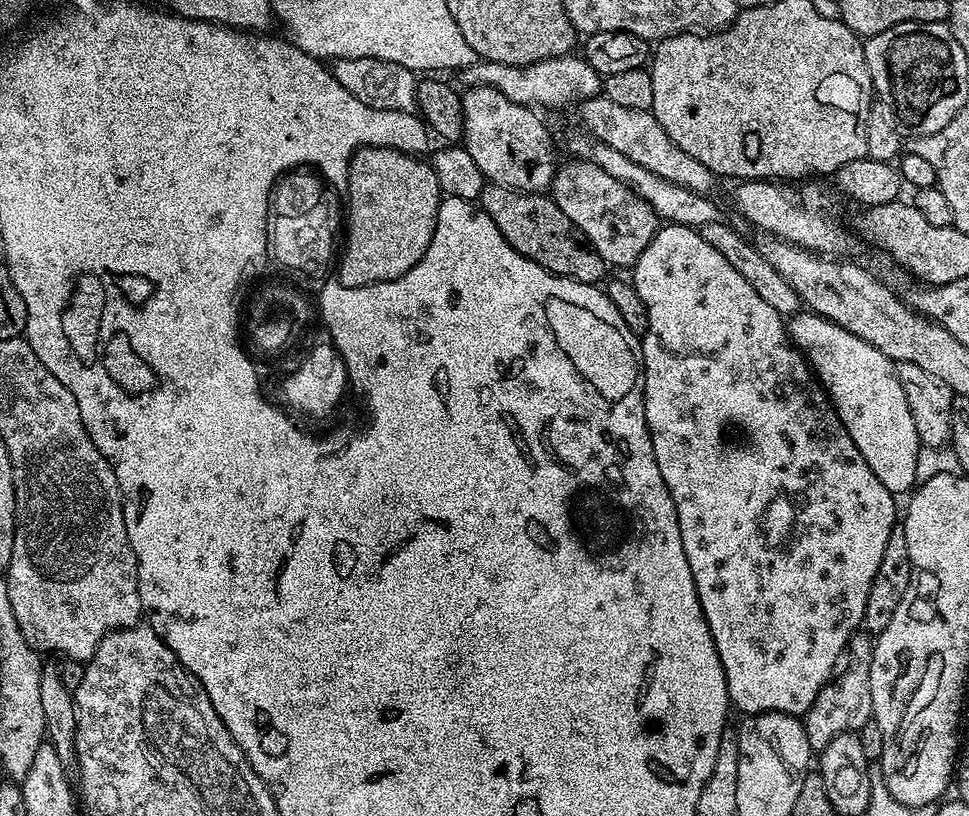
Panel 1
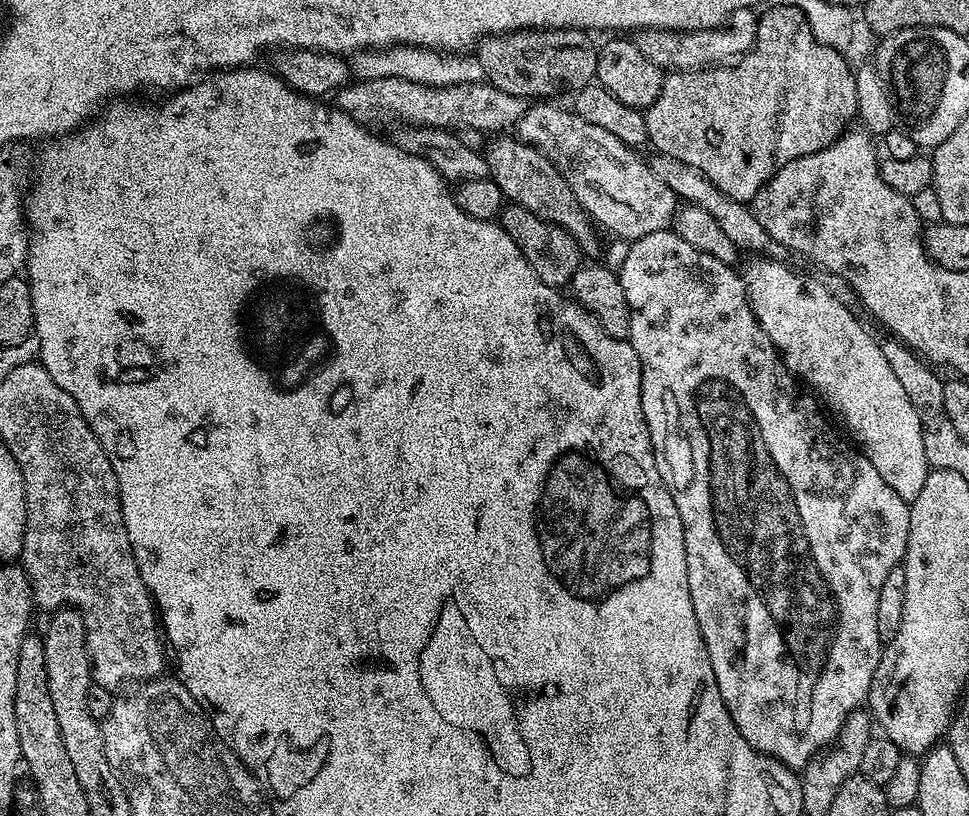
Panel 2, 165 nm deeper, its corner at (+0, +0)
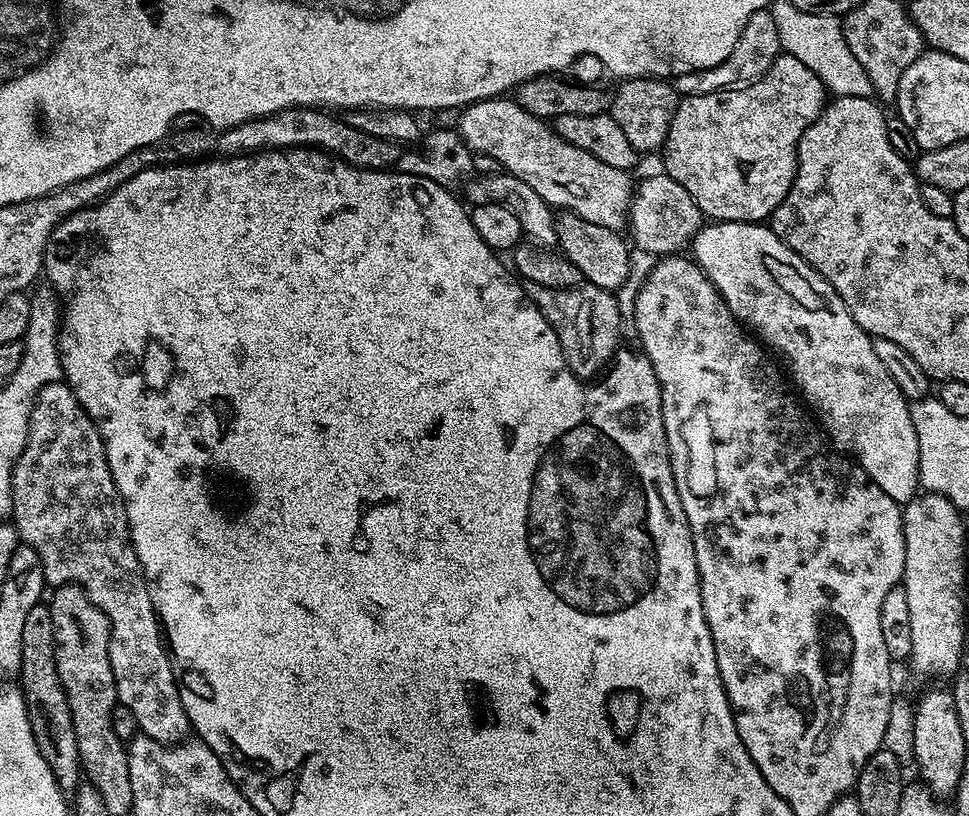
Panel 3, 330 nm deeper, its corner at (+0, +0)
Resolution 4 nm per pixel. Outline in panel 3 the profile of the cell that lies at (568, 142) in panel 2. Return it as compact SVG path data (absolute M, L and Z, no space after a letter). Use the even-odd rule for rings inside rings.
M515 99L480 100L477 104L469 104L459 116L460 136L469 148L469 153L496 159L503 171L522 178L522 182L526 182L526 186L531 186L545 202L552 205L553 209L578 214L578 218L594 222L594 226L620 230L627 225L628 209L632 207L633 177L614 166L606 166L606 162L598 162L594 154L566 142L549 125L547 128L544 125L547 123L541 117L527 112Z

